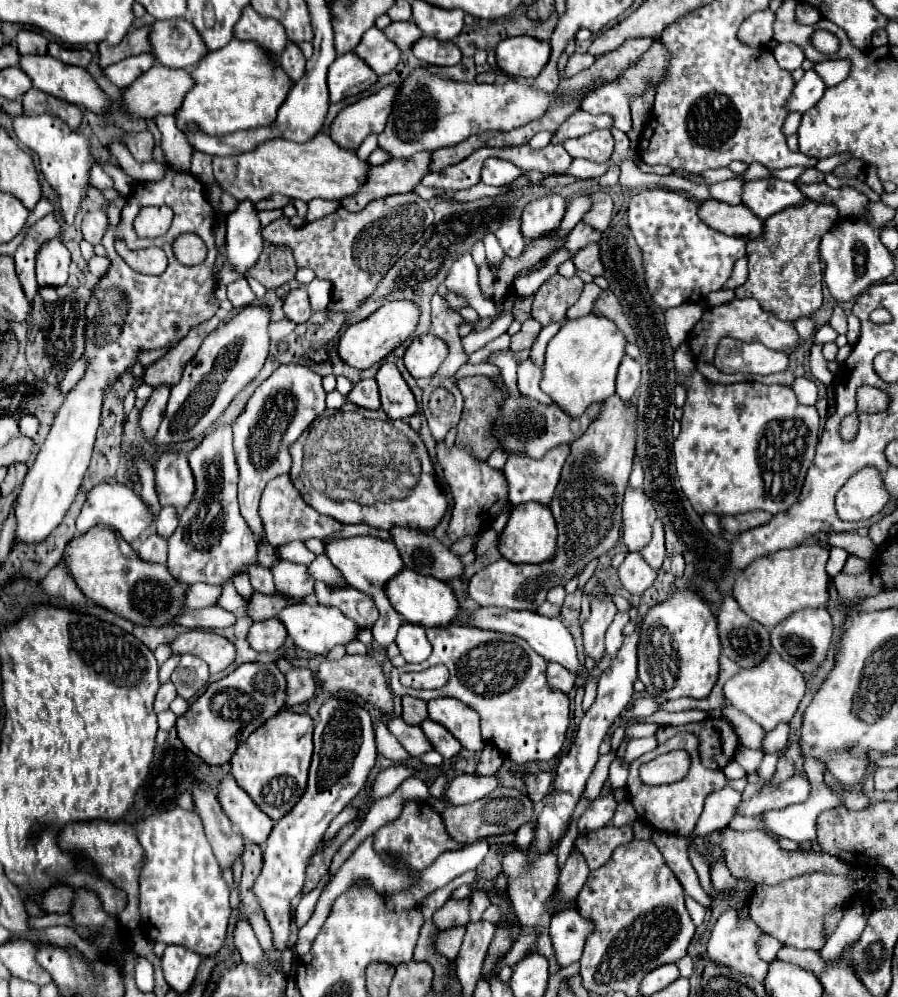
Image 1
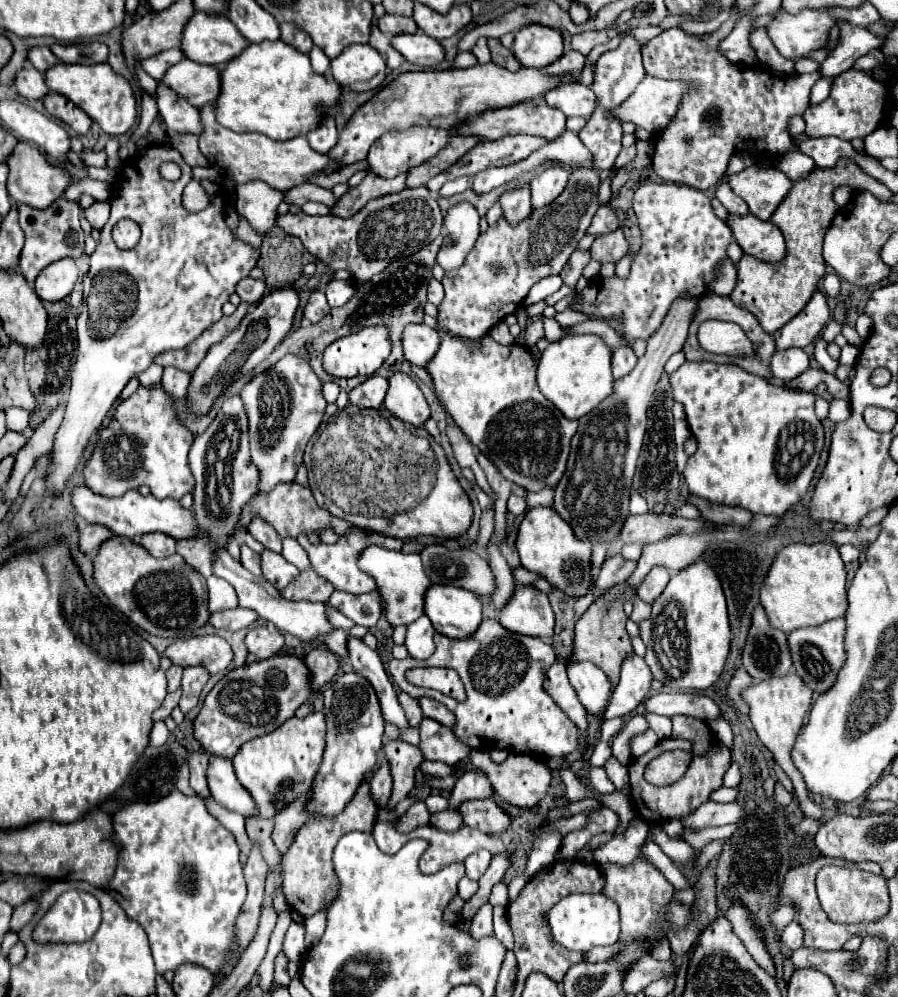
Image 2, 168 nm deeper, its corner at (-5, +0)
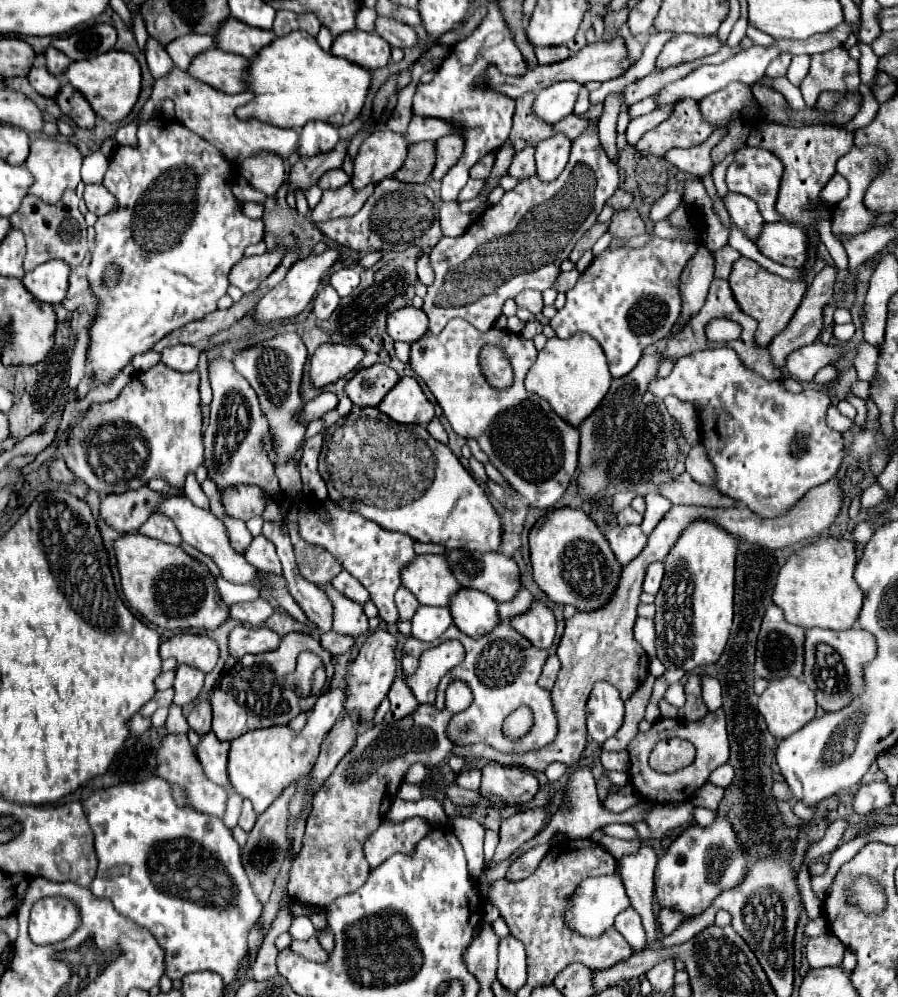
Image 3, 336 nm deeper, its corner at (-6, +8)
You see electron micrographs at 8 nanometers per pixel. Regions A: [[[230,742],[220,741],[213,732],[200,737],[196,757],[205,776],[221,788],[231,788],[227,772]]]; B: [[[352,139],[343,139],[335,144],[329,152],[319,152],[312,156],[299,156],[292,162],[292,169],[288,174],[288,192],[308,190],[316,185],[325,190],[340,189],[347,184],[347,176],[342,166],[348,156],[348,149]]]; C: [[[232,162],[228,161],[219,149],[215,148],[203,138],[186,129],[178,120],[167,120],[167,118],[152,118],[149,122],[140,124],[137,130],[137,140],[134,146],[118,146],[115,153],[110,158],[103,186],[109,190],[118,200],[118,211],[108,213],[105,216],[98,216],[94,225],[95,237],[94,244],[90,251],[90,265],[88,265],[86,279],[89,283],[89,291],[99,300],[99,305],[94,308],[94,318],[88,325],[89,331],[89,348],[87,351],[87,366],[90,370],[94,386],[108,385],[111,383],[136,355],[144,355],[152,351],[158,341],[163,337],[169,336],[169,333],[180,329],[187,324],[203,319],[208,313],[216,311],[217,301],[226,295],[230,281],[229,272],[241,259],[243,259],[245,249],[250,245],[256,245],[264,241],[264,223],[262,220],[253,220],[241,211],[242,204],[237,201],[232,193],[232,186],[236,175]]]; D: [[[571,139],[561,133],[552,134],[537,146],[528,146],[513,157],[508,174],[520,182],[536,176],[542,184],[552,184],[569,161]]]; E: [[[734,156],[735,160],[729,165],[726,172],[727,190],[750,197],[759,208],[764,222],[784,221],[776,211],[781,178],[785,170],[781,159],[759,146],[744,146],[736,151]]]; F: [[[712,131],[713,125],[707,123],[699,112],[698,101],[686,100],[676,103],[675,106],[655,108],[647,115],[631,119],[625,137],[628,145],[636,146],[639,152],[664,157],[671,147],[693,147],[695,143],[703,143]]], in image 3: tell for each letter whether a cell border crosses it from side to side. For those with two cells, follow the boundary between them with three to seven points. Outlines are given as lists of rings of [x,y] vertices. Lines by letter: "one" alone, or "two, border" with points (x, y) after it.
A: one
B: two, border (341, 168), (328, 170), (316, 184)
C: one
D: two, border (535, 147), (533, 150), (533, 160), (535, 162), (536, 175)
E: one
F: two, border (674, 106), (668, 117), (651, 128), (636, 143), (636, 146)

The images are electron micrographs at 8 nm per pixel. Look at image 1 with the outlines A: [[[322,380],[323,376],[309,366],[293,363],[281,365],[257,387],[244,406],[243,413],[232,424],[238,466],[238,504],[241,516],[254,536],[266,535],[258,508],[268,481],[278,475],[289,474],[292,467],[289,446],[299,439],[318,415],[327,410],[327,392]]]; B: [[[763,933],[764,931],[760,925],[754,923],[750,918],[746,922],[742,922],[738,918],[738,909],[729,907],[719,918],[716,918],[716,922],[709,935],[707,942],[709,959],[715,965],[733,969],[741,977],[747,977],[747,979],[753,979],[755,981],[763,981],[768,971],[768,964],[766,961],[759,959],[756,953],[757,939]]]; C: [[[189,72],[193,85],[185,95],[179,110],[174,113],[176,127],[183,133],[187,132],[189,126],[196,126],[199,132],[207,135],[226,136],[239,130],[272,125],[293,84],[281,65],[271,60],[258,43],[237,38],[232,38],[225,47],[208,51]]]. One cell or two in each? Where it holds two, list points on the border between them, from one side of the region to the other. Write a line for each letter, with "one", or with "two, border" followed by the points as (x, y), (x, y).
A: one
B: one
C: one

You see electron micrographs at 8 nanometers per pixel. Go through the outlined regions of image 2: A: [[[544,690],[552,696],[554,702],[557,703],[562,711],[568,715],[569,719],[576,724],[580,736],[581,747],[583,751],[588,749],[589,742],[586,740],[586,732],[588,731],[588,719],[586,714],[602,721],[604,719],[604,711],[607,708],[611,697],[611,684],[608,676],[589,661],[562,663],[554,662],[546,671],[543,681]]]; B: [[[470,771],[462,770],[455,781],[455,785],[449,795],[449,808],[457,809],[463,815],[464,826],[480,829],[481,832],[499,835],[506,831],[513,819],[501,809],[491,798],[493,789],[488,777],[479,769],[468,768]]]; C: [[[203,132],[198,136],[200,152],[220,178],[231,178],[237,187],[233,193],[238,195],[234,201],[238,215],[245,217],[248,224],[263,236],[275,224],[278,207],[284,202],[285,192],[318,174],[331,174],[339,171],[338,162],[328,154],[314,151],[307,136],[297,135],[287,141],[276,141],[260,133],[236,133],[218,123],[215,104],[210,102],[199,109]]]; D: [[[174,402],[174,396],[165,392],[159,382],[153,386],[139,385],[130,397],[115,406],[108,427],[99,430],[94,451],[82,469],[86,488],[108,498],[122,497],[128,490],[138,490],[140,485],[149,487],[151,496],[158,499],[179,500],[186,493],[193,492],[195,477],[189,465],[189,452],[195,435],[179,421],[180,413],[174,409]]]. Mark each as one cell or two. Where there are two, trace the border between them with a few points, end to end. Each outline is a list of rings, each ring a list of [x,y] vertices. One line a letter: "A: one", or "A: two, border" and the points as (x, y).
A: two, border (567, 663), (567, 679), (575, 690), (579, 703), (586, 712)
B: two, border (490, 798), (464, 800), (457, 807)
C: two, border (237, 184), (243, 183), (246, 180), (260, 179), (273, 188), (285, 191)
D: one

